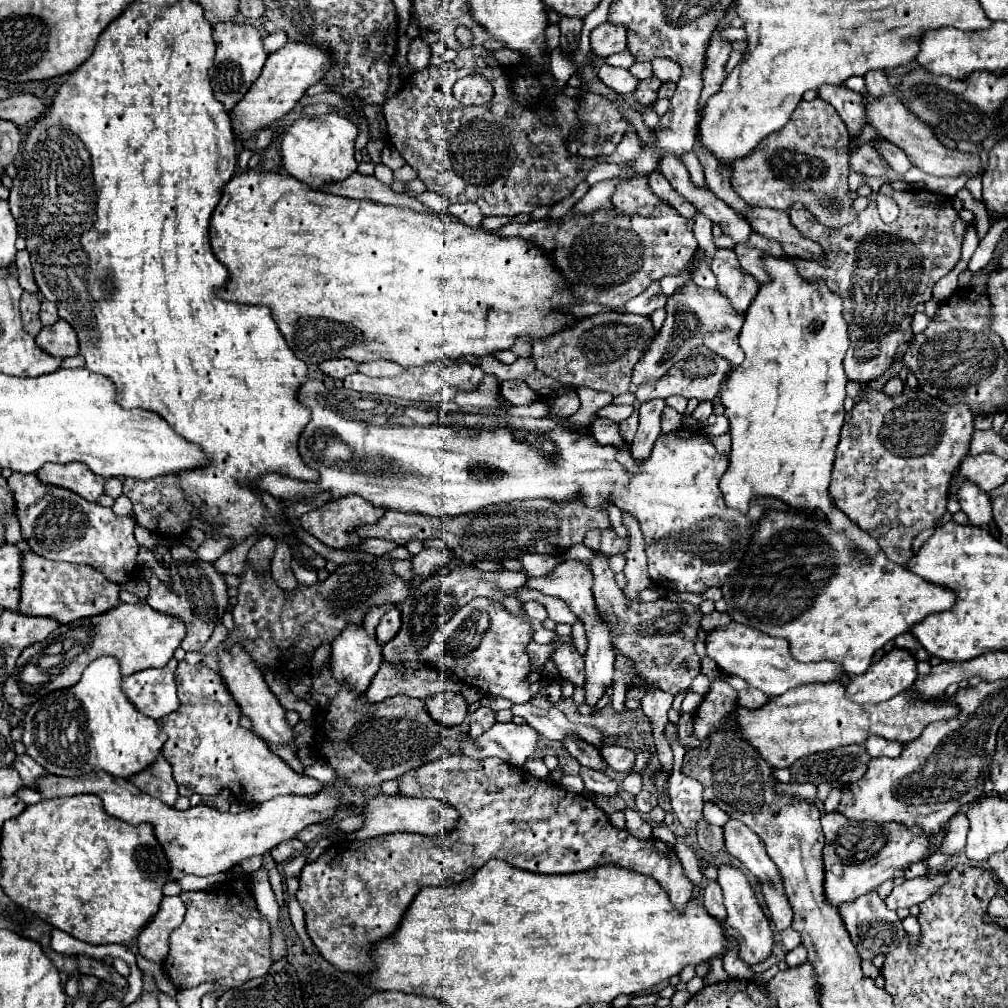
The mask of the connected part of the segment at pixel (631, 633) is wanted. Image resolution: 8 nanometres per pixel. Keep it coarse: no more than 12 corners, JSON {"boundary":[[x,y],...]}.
{"boundary":[[608,555],[590,559],[614,651],[666,693],[690,689],[702,611],[628,603]]}

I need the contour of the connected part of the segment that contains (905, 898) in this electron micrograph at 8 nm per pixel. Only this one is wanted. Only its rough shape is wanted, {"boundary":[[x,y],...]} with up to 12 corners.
{"boundary":[[946,871],[906,879],[888,909],[920,905],[948,881]]}

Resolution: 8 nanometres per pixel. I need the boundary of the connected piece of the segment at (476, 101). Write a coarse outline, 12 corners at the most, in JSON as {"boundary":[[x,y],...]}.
{"boundary":[[472,73],[456,81],[454,97],[462,105],[486,105],[494,87]]}

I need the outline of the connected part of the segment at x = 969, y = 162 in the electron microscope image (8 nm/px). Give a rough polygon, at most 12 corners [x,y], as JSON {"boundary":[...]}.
{"boundary":[[896,95],[866,97],[868,123],[924,173],[976,179],[976,153],[944,147]]}

